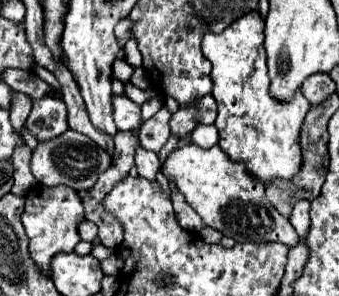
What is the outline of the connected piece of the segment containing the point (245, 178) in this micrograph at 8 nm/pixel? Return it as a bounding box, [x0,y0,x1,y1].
[163,143,299,247]

